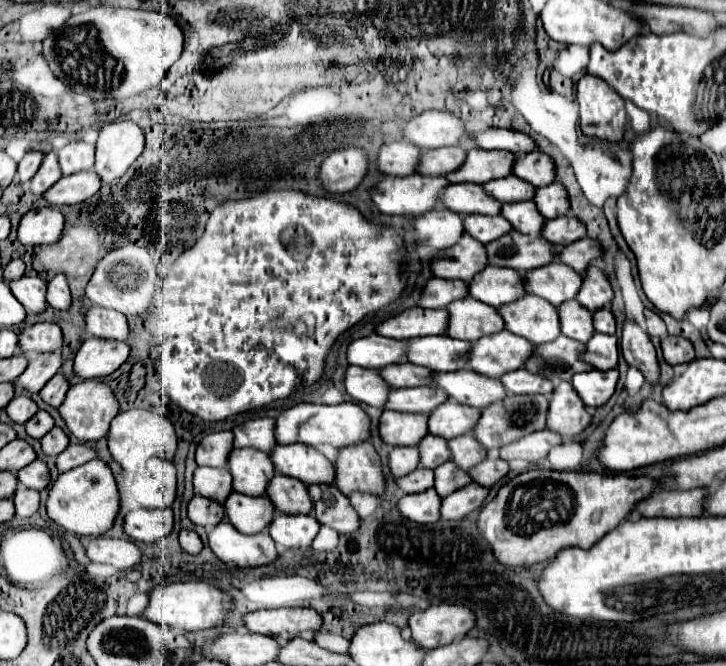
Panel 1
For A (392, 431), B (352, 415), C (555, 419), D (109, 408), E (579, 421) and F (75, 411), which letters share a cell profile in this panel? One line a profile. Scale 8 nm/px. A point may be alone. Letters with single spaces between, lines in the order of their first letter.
A
B
C E
D F

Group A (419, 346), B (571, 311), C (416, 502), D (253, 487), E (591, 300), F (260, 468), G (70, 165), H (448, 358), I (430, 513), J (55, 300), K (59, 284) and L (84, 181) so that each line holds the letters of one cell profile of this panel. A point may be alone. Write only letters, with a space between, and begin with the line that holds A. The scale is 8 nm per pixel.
A H
B
C I
D F
E
G
J K
L

